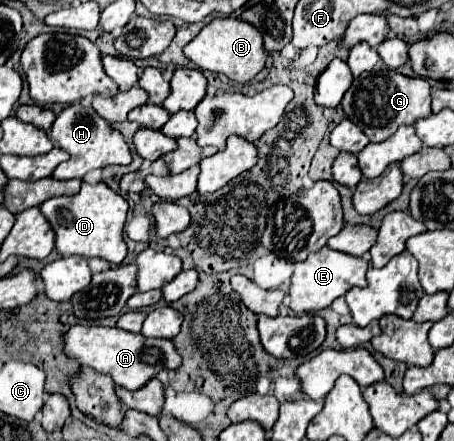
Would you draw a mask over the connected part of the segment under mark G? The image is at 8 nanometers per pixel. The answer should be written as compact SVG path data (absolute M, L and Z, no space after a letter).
M378 67L352 81L352 87L346 91L346 95L342 99L342 109L344 109L346 117L352 123L356 123L372 143L380 143L380 141L388 139L400 125L414 125L418 119L430 115L430 85L422 77L406 77L388 67Z

